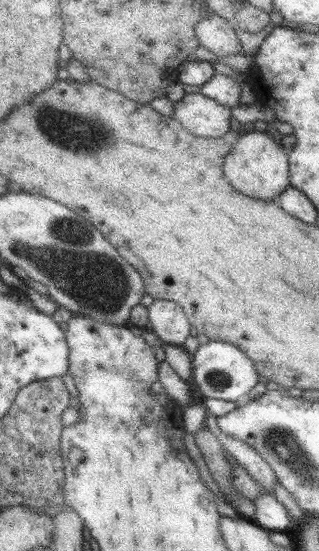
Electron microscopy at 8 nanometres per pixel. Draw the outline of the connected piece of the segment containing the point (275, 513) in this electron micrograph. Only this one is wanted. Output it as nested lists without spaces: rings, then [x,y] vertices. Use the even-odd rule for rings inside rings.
[[[265,492],[262,496],[254,498],[252,503],[254,503],[254,516],[250,522],[268,532],[286,531],[290,524],[290,515],[274,495]]]

